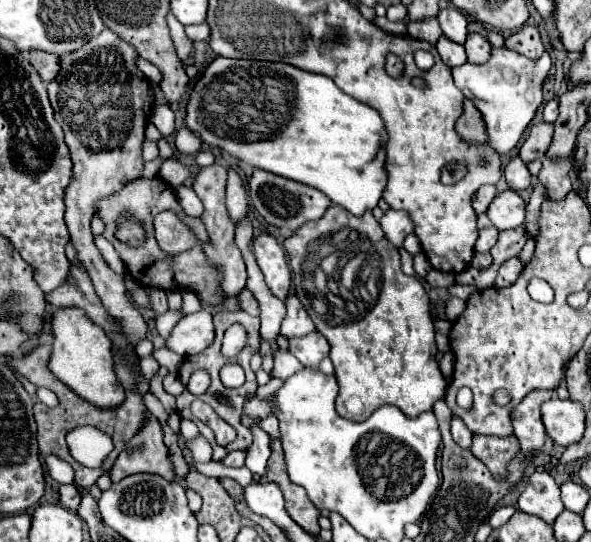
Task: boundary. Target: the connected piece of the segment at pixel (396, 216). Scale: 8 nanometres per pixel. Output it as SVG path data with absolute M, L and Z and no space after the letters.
M390 208L384 218L380 220L380 224L384 224L384 234L386 238L394 244L394 246L400 246L404 236L412 234L414 232L414 224L410 220L410 214L404 212L404 210L394 210Z

